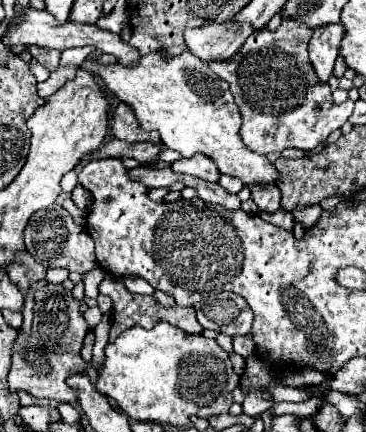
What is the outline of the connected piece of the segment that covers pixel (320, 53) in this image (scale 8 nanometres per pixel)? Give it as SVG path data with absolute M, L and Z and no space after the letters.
M330 23L314 29L314 35L308 45L308 53L316 69L316 75L320 77L322 83L326 83L328 77L332 75L332 67L338 57L338 47L342 37L344 37L344 27L340 23Z

